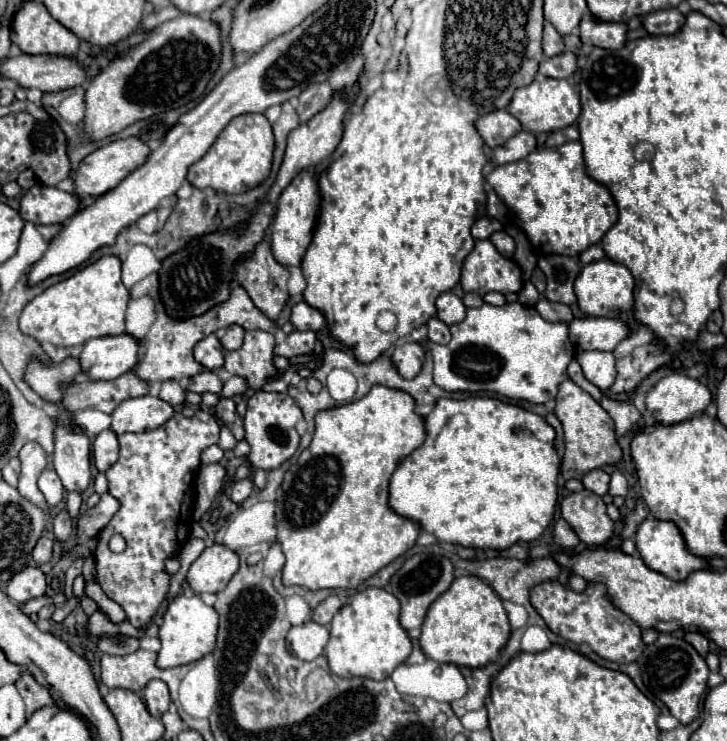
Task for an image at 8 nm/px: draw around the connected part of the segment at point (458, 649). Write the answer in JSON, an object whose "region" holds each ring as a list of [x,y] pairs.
{"region":[[[476,575],[456,577],[450,589],[432,603],[432,609],[428,609],[422,625],[420,647],[426,657],[438,663],[454,663],[478,669],[496,659],[496,655],[504,649],[510,631],[512,629],[502,607],[502,599],[494,593],[492,587]]]}

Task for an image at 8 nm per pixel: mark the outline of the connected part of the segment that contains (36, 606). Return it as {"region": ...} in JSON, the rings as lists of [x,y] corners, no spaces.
{"region":[[[36,597],[32,601],[26,601],[20,605],[20,609],[26,613],[26,615],[32,615],[32,613],[38,613],[44,605],[50,605],[50,599],[48,597]]]}

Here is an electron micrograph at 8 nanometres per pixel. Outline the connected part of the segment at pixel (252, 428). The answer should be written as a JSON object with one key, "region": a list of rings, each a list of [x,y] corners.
{"region":[[[256,391],[248,403],[246,403],[246,415],[244,415],[244,429],[246,429],[246,441],[250,445],[250,453],[246,461],[250,463],[250,471],[256,469],[274,471],[284,461],[288,461],[300,443],[300,435],[296,431],[296,423],[302,419],[300,407],[294,403],[294,399],[288,393],[266,393]]]}

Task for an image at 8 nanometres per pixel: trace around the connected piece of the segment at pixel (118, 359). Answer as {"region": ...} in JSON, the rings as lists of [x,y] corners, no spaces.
{"region":[[[128,333],[96,337],[80,353],[82,371],[94,381],[116,379],[134,369],[138,363],[138,347],[140,341]]]}

